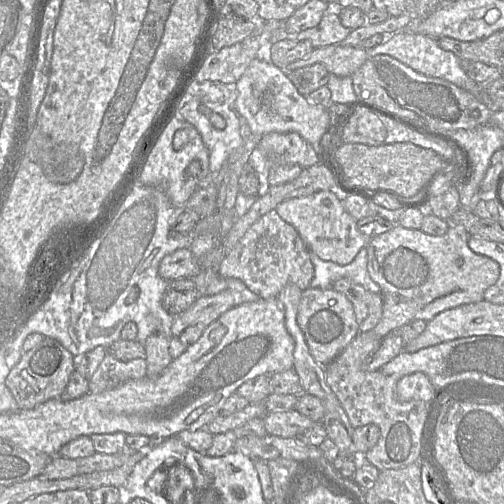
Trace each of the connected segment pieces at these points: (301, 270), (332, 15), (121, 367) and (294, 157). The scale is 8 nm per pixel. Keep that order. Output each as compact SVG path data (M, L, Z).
M271 210L249 227L220 262L218 273L222 277L241 280L262 299L274 299L289 283L297 285L302 291L308 289L314 276L314 267L310 251L297 230L285 222L275 210Z
M329 5L320 23L310 29L301 31L295 36L297 41L310 41L314 48L339 44L351 30L344 27L338 15L338 8Z
M106 353L98 368L88 380L89 392L101 393L118 387L128 380L141 379L147 374L145 358L121 361Z
M267 133L258 139L258 144L248 159L248 164L254 168L259 178L258 196L265 195L270 188L268 181L270 160L278 164L296 164L302 168L320 162L324 164L318 149L298 133Z

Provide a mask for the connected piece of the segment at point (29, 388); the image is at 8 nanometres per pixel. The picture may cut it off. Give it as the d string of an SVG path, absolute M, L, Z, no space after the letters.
M45 337L35 347L24 352L5 380L19 408L32 409L50 399L58 398L75 370L73 358L61 343L50 337Z

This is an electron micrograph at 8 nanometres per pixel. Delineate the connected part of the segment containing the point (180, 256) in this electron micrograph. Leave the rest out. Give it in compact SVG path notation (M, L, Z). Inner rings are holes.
M189 248L177 249L166 255L160 262L159 275L167 281L193 277L201 270L200 262Z

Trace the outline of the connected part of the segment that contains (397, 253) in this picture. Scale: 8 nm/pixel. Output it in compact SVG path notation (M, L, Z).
M397 224L391 230L369 239L366 247L367 269L371 279L380 286L383 299L382 317L373 329L377 336L383 338L412 321L428 322L445 310L484 300L486 289L499 278L500 266L492 258L472 251L468 246L469 236L461 225L450 225L444 235L432 236L420 229L405 228Z

